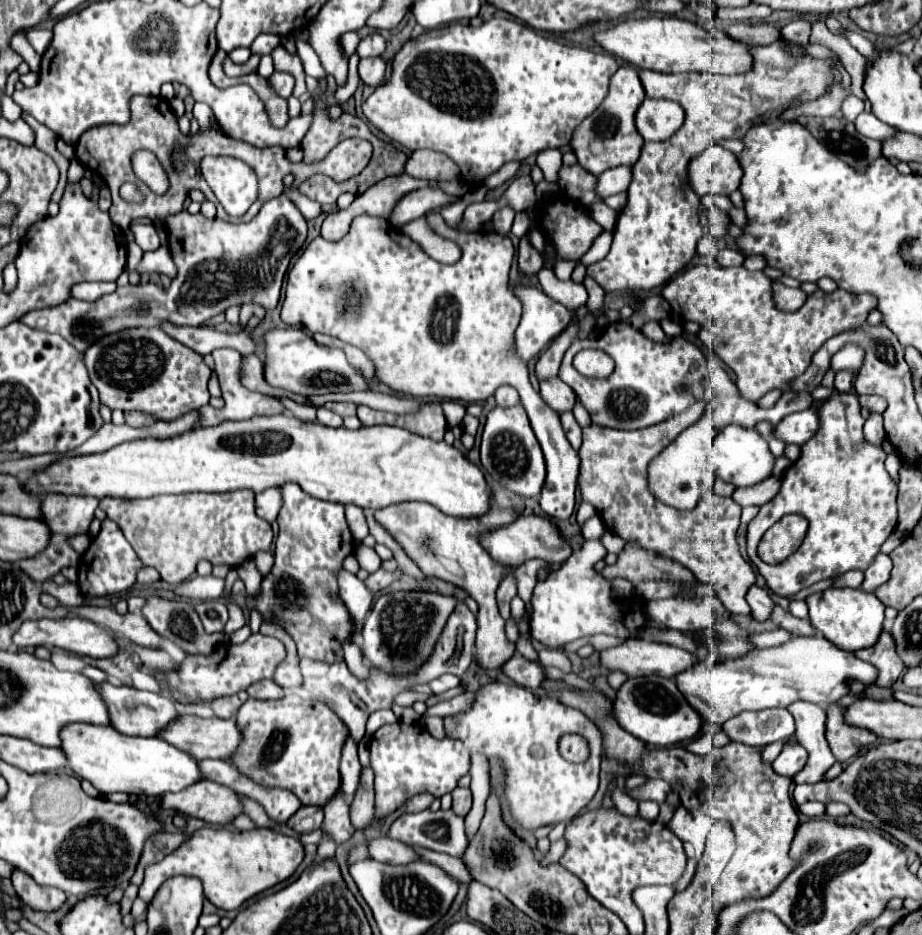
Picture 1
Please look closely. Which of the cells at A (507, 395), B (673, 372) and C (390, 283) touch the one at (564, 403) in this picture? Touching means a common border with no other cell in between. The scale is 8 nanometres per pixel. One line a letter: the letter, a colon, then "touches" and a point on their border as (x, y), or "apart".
A: apart
B: touches (567, 383)
C: touches (548, 404)

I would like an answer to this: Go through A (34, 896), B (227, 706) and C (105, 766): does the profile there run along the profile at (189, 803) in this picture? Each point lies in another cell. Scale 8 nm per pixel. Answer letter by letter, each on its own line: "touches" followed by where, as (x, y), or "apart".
A: apart
B: apart
C: touches (183, 788)

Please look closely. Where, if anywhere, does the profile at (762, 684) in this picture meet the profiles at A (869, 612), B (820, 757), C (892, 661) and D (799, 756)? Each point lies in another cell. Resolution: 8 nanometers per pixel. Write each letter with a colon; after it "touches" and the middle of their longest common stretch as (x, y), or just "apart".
A: touches (833, 642)
B: touches (806, 700)
C: touches (868, 662)
D: apart

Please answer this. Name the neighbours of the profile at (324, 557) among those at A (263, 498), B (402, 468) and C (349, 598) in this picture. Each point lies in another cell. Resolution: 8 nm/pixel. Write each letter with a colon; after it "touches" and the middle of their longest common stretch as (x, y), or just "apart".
A: touches (281, 503)
B: touches (310, 494)
C: touches (341, 598)

